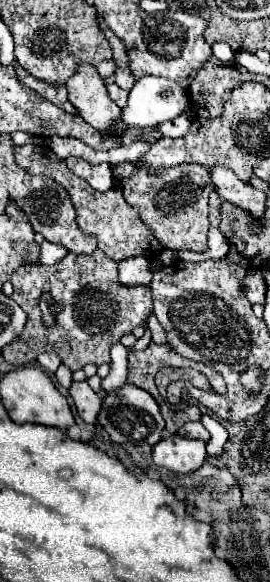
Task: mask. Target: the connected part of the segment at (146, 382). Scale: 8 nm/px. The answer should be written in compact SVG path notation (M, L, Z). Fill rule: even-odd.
M151 342L143 352L129 352L129 376L127 382L141 386L143 390L147 390L159 406L163 406L165 400L161 400L157 386L155 386L155 374L165 368L165 366L175 366L175 368L197 368L199 372L203 372L211 384L219 384L215 386L219 392L225 392L225 382L223 376L219 372L215 372L213 368L195 362L195 360L187 360L183 356L179 356L177 352L173 352L173 348L169 348L169 344L155 344Z

